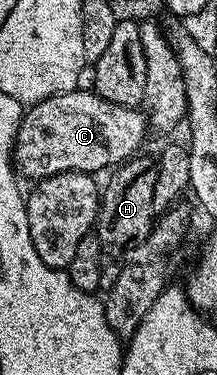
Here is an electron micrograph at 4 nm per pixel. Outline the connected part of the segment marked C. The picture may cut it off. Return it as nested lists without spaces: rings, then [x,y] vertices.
[[[81,90],[63,91],[59,95],[41,99],[38,103],[32,104],[21,118],[16,146],[18,148],[24,147],[29,160],[45,164],[46,174],[58,175],[64,171],[98,173],[97,171],[103,170],[104,167],[110,166],[109,168],[112,168],[114,165],[120,165],[125,160],[134,158],[140,152],[137,150],[140,149],[141,142],[145,139],[146,116],[144,119],[136,106],[124,107],[115,101],[98,95],[96,90]]]

